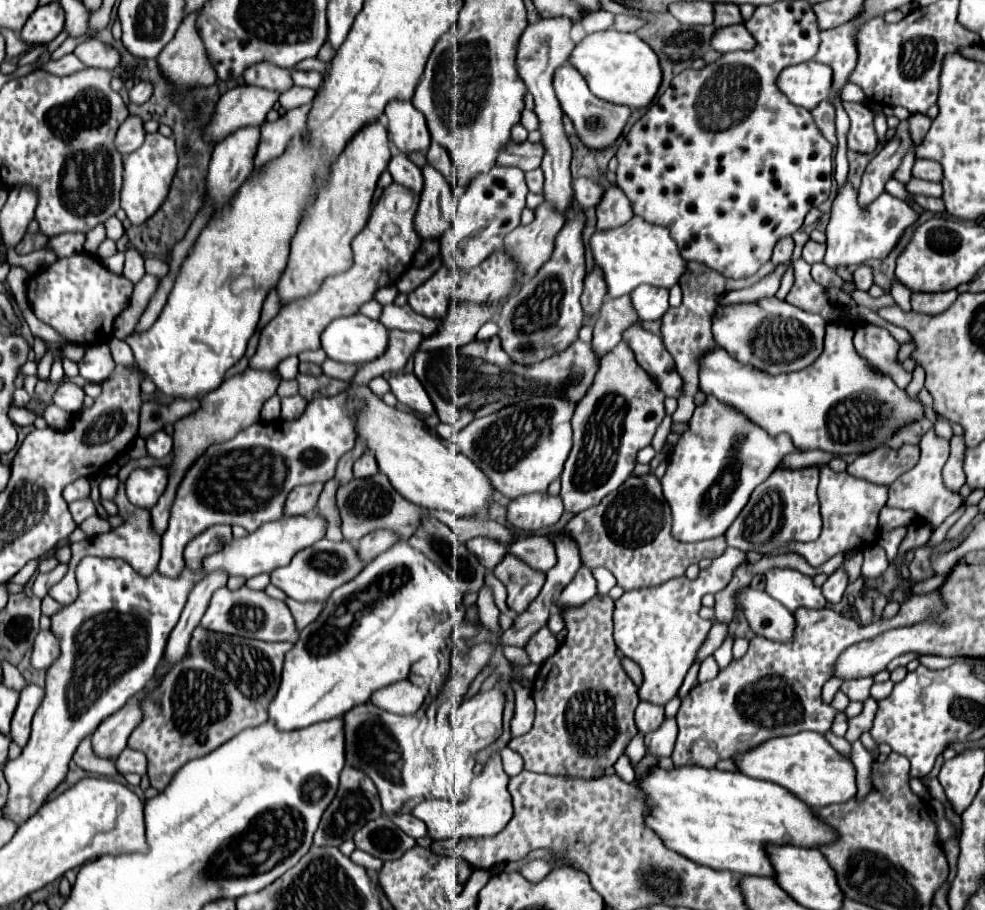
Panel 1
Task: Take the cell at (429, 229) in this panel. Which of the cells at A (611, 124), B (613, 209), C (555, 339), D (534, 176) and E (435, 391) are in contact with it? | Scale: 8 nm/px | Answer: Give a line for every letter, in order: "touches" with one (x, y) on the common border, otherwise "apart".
A: apart
B: apart
C: apart
D: apart
E: apart

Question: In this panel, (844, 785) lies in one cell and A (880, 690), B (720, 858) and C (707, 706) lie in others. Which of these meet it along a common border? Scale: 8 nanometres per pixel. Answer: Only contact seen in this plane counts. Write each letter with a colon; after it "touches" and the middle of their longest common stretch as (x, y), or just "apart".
A: apart
B: touches (779, 786)
C: touches (776, 736)

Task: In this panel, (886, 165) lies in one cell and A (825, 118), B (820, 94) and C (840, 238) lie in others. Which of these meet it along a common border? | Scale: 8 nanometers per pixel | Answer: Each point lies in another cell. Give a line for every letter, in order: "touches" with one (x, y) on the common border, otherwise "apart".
A: apart
B: apart
C: touches (869, 205)

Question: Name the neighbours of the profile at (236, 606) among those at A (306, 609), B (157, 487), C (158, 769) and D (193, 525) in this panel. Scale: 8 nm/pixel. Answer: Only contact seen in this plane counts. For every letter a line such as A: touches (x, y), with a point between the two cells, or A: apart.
A: touches (292, 616)
B: apart
C: touches (244, 637)
D: apart

